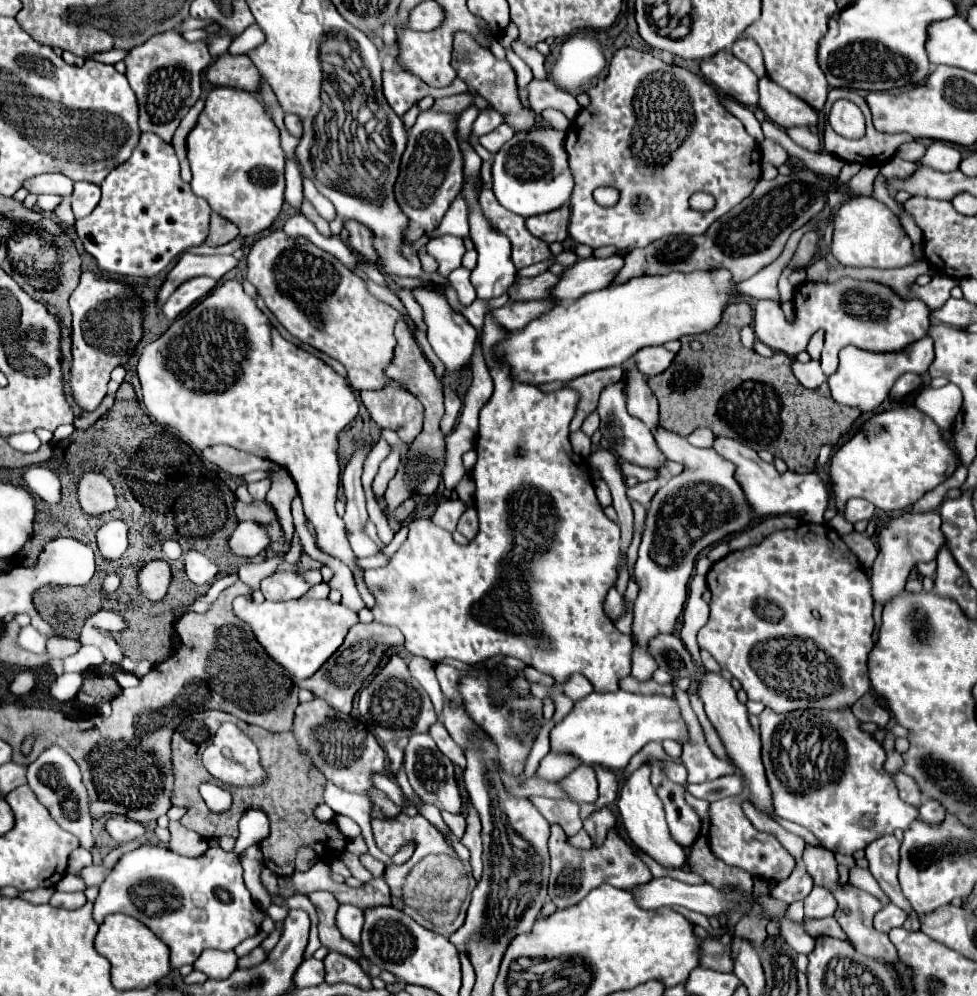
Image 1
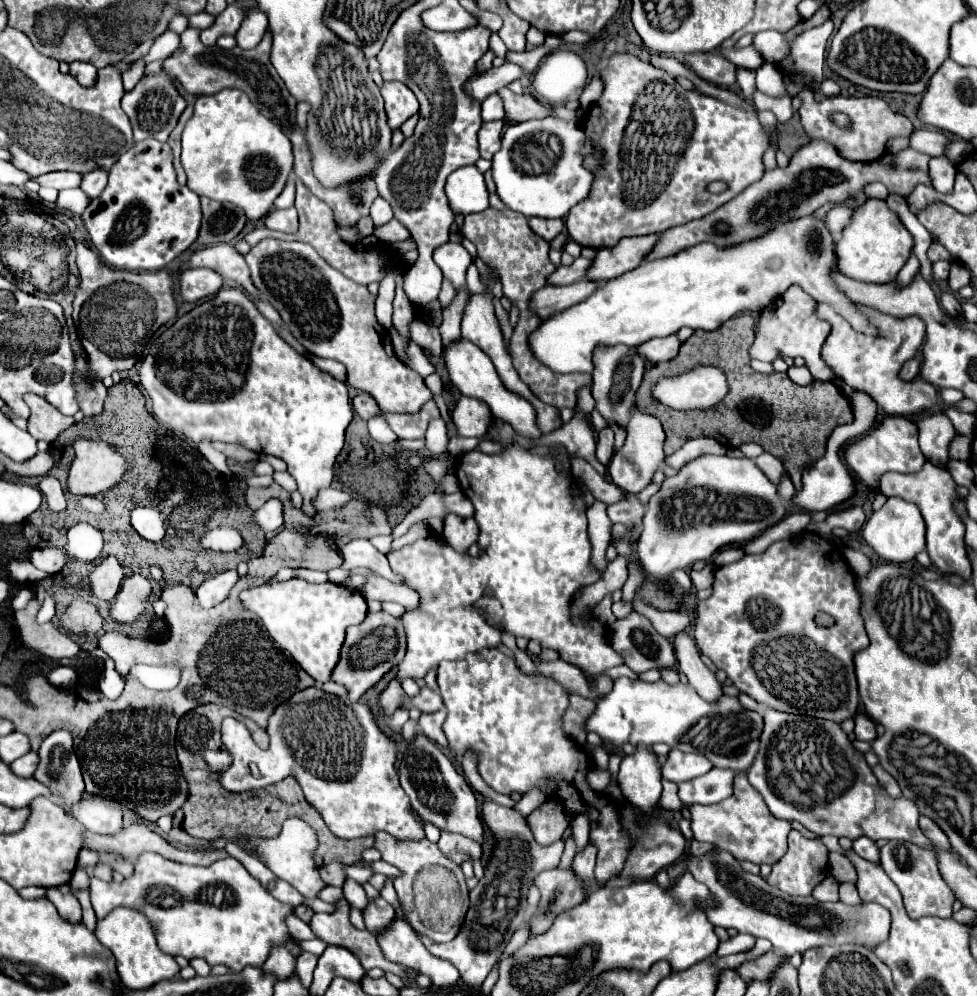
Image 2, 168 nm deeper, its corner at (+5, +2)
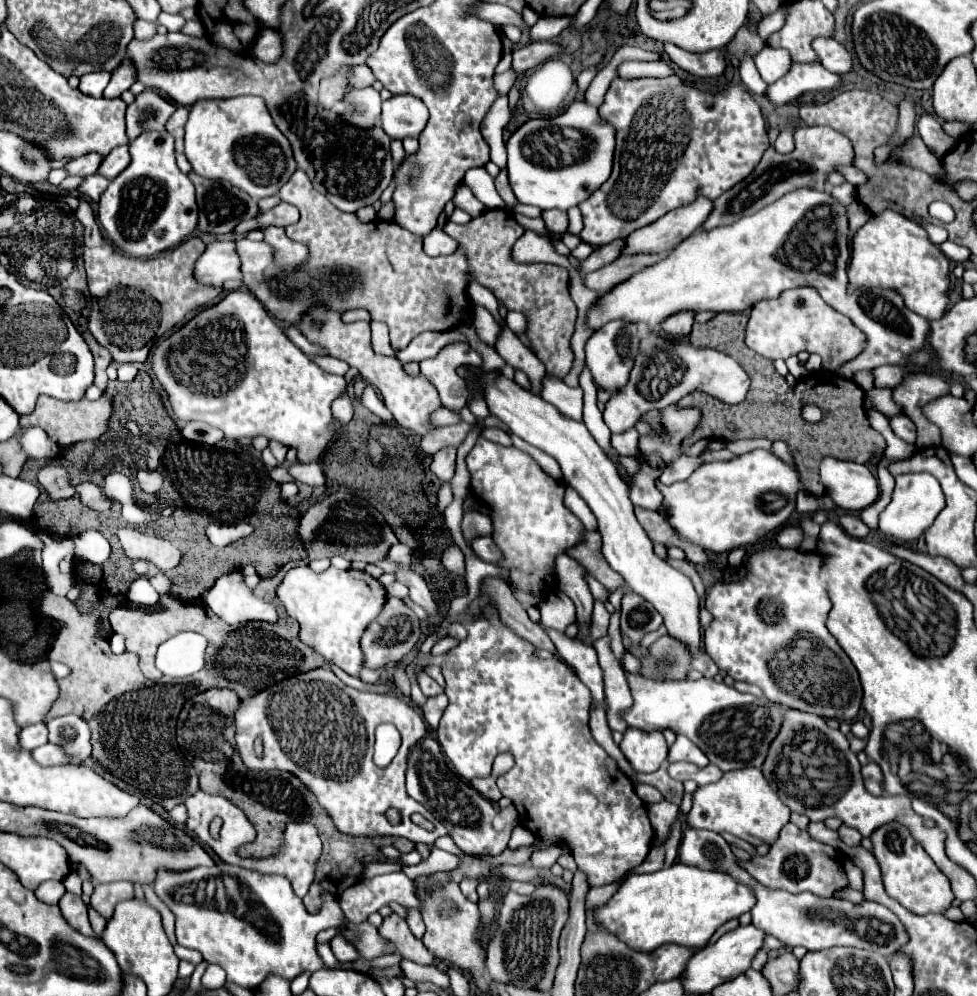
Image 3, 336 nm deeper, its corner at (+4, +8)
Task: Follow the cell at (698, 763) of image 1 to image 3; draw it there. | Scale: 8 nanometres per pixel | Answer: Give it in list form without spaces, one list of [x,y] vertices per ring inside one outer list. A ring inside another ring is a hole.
[[[677,736],[675,744],[669,748],[669,762],[679,762],[679,760],[693,762],[697,766],[707,766],[709,764],[707,756],[685,736]]]

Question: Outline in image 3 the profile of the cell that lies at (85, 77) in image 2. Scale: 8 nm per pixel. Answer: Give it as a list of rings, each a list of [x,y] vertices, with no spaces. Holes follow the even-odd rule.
[[[93,72],[93,74],[85,74],[81,76],[81,82],[79,82],[79,90],[87,96],[95,98],[102,97],[105,86],[109,84],[109,78],[111,74],[109,72]]]

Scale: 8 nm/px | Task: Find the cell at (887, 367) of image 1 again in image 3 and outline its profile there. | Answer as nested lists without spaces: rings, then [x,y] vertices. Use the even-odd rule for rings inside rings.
[[[879,366],[871,372],[873,374],[873,384],[881,386],[881,388],[895,388],[903,380],[905,372],[907,370],[901,368],[901,366]]]

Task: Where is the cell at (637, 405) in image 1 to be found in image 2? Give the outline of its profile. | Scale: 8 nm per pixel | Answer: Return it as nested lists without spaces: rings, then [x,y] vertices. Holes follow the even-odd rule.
[[[632,408],[632,416],[626,426],[626,442],[620,450],[616,450],[616,456],[612,456],[612,460],[610,460],[608,474],[610,474],[612,482],[618,488],[622,488],[626,494],[636,494],[642,488],[646,488],[652,480],[652,474],[664,462],[662,444],[664,444],[664,428],[662,428],[660,420],[648,412],[640,412],[638,408]]]

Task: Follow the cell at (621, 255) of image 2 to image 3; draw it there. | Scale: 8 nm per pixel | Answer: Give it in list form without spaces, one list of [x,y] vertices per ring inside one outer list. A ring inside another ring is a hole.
[[[697,198],[693,204],[679,206],[671,210],[661,220],[635,230],[625,238],[623,254],[639,252],[639,254],[663,254],[673,250],[679,242],[683,242],[693,232],[701,230],[703,222],[709,218],[713,210],[713,202],[709,198]]]

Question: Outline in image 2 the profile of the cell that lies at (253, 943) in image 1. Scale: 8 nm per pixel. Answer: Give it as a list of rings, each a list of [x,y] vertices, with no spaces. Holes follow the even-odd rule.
[[[276,946],[270,950],[268,960],[264,962],[264,972],[272,972],[278,976],[278,980],[284,980],[284,976],[290,976],[296,966],[296,958],[292,958],[284,946]]]

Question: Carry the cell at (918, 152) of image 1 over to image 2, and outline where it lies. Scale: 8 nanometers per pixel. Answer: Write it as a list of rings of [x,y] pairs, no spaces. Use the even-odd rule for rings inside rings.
[[[914,130],[910,136],[910,148],[928,156],[942,156],[944,144],[948,144],[948,138],[932,130]]]

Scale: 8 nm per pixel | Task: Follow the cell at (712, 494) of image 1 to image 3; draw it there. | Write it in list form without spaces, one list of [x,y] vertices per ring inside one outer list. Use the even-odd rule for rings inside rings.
[[[755,450],[743,456],[737,456],[729,462],[709,462],[697,468],[687,480],[661,486],[657,484],[661,494],[665,496],[667,518],[673,528],[681,534],[683,540],[695,542],[711,552],[727,552],[745,544],[753,544],[763,538],[767,532],[783,526],[795,510],[795,496],[801,490],[799,474],[795,466],[779,460],[771,450]]]

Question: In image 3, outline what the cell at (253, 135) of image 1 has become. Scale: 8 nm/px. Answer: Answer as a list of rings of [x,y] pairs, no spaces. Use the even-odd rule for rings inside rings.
[[[257,96],[193,104],[185,126],[185,154],[199,176],[225,178],[255,200],[277,194],[297,170],[289,140],[277,130],[265,102]]]

